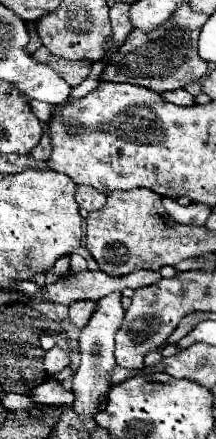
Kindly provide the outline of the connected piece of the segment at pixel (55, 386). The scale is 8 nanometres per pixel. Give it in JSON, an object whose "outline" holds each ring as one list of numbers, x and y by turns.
{"outline":[[48,380,40,386,36,386,30,394,30,398,37,403,42,405,69,405,71,406,74,402,74,394,70,390,66,390,60,382,56,380]]}

